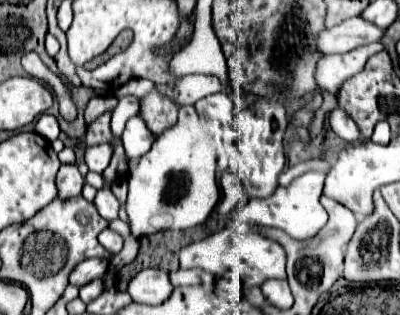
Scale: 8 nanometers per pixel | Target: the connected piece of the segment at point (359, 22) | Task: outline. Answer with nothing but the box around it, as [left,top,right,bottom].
[316,17,384,55]

